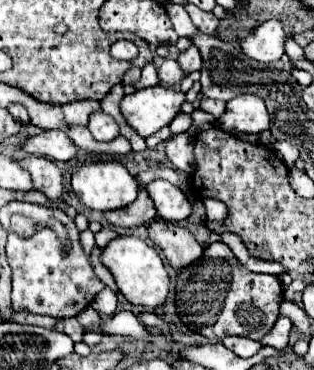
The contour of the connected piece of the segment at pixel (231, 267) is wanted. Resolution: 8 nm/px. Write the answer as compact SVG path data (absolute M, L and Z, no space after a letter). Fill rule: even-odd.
M222 241L206 247L202 257L182 269L176 277L176 309L180 321L194 333L220 343L226 335L240 335L260 341L278 319L282 283L274 275L252 273L238 263L234 253Z

